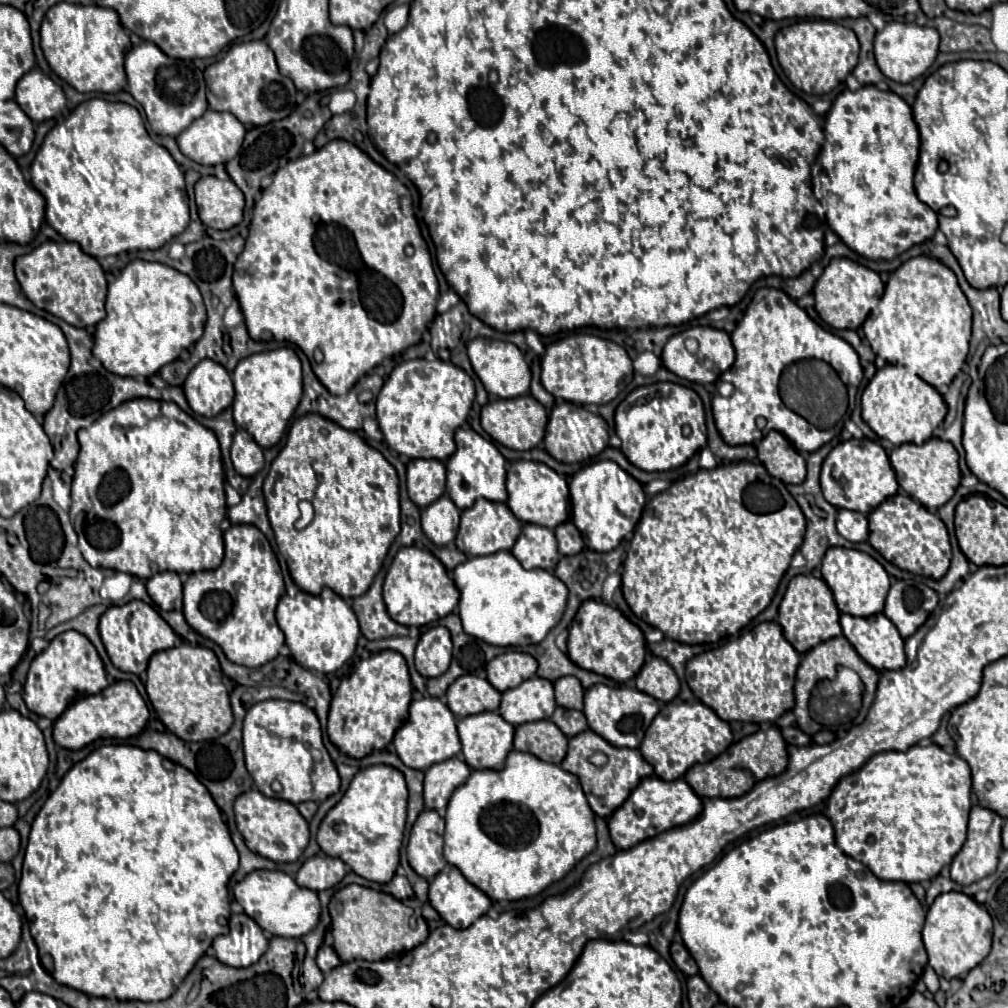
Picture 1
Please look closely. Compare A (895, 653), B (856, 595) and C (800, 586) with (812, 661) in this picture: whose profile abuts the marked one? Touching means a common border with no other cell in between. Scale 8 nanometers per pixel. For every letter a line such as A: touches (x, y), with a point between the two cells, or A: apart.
A: touches (858, 653)
B: apart
C: touches (820, 642)

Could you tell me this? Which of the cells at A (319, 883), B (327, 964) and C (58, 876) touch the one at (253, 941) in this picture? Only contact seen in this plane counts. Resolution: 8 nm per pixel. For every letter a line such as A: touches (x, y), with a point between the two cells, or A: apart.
A: apart
B: apart
C: touches (222, 934)

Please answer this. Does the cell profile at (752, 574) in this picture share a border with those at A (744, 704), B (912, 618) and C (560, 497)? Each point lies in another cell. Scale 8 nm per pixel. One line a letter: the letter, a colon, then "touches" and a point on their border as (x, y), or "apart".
A: touches (732, 637)
B: apart
C: apart

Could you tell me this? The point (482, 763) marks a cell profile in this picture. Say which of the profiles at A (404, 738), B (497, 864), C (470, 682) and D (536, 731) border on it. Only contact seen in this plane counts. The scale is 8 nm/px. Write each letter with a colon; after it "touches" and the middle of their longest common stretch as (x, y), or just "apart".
A: touches (458, 736)
B: touches (495, 769)
C: touches (477, 713)
D: touches (513, 738)

